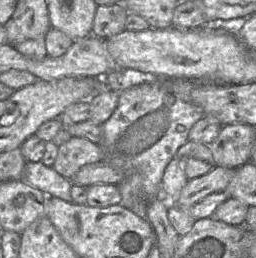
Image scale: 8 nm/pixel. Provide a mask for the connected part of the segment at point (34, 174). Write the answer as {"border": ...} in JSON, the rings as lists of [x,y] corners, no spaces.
{"border":[[[26,161],[22,180],[39,189],[48,197],[53,196],[66,202],[73,202],[71,197],[72,182],[57,173],[52,166],[46,166],[41,161]]]}

